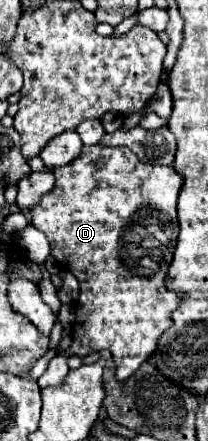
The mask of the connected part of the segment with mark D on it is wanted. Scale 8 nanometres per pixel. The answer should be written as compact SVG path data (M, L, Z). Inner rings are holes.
M85 145L75 161L55 167L53 173L55 187L35 209L31 209L31 225L47 235L51 255L65 255L63 265L79 279L81 295L75 305L77 319L73 323L73 341L67 351L51 359L47 371L37 379L37 383L41 389L63 385L69 373L67 359L71 355L85 357L93 351L111 351L115 361L115 379L123 383L155 353L163 331L173 325L173 309L177 309L183 299L165 285L173 249L177 245L177 195L183 185L183 177L173 167L141 163L127 147L103 145Z

